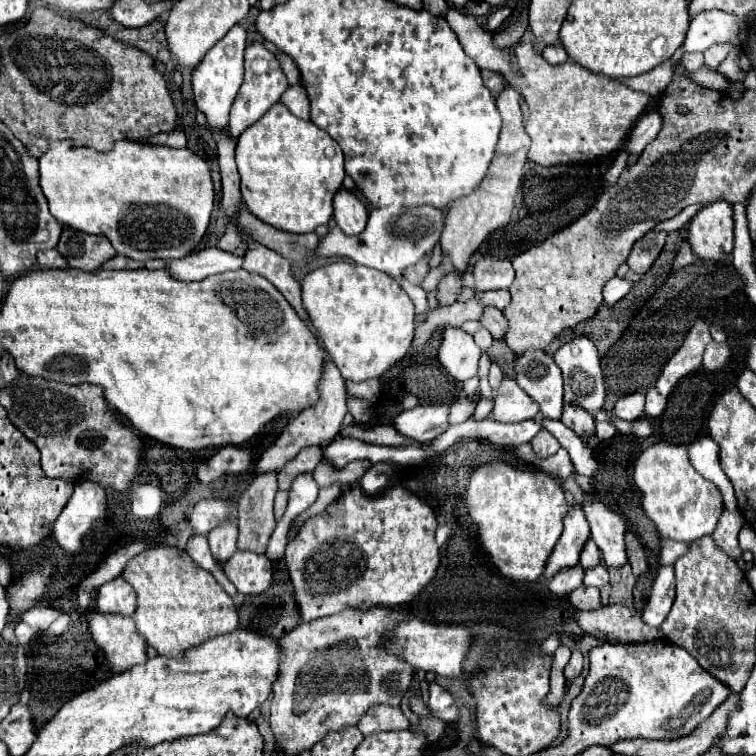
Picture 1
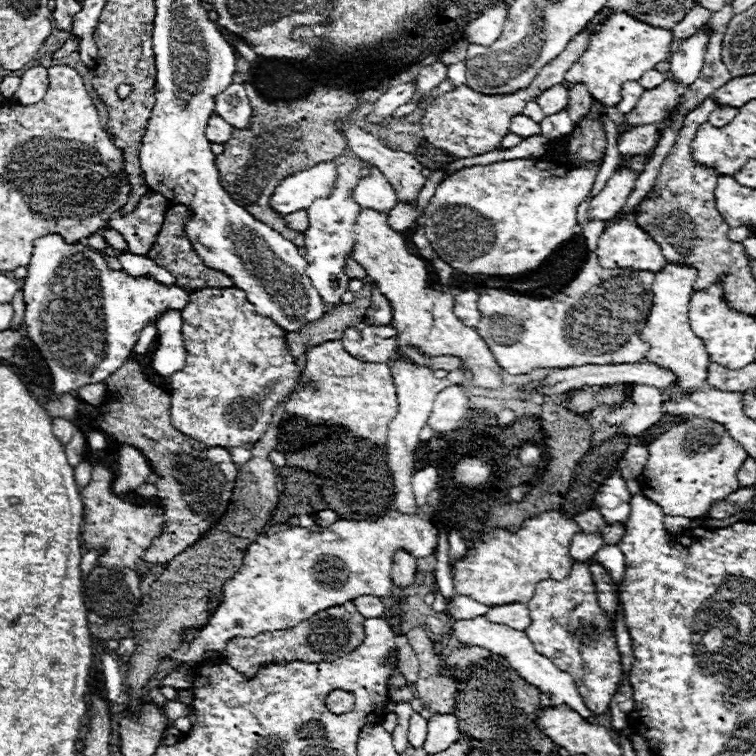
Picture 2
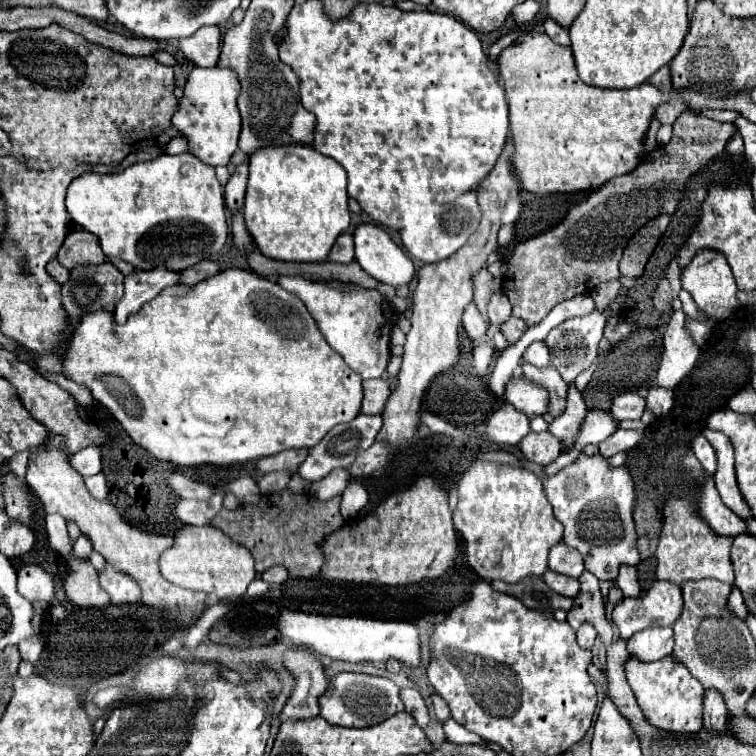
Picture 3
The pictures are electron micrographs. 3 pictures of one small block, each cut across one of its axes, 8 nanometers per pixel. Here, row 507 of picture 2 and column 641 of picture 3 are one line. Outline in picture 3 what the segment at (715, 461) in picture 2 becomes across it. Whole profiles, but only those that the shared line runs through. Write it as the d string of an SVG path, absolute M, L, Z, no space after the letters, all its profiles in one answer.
M630 656L624 664L624 670L638 706L652 726L678 734L692 734L702 728L702 706L706 690L696 678L692 678L682 662L676 662L674 656L656 662L640 662L638 658Z

